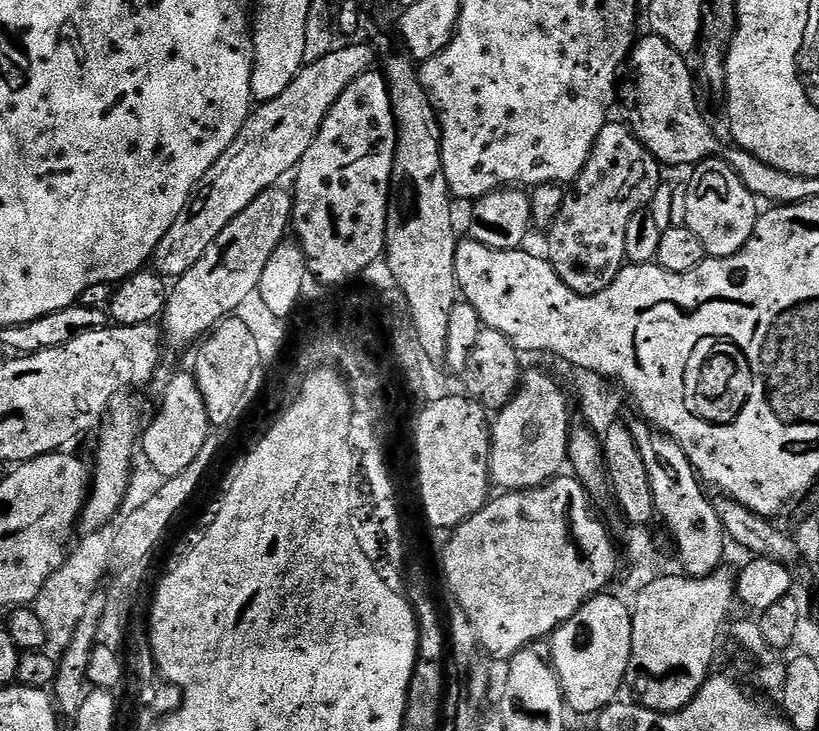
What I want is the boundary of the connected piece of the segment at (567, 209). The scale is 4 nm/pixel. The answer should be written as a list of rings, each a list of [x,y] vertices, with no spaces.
[[[609,122],[602,126],[590,150],[586,166],[565,191],[562,210],[546,232],[548,263],[560,275],[562,282],[566,282],[566,286],[570,286],[570,290],[577,292],[579,296],[597,296],[602,290],[606,290],[606,286],[610,286],[610,282],[614,282],[614,278],[626,264],[626,228],[631,216],[645,206],[651,205],[656,197],[656,191],[662,187],[660,161],[654,158],[654,154],[650,154],[650,150],[646,150],[646,146],[642,146],[642,142],[627,123],[619,123]]]

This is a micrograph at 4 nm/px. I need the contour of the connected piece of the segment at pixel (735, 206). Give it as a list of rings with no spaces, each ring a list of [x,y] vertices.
[[[700,166],[693,171],[696,173],[693,174],[692,181],[689,182],[688,189],[685,190],[684,197],[682,197],[683,223],[702,242],[705,257],[714,260],[730,258],[734,254],[738,254],[738,250],[742,250],[742,246],[746,246],[746,242],[750,242],[750,238],[754,234],[758,215],[758,201],[754,194],[750,194],[750,190],[746,190],[742,178],[738,178],[738,174],[734,174],[732,168],[727,166],[721,166],[721,168],[708,167],[712,166]]]

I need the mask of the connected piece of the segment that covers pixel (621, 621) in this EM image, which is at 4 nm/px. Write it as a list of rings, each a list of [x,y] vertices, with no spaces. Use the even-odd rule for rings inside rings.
[[[597,594],[582,605],[550,637],[550,663],[564,691],[564,702],[576,712],[598,714],[624,688],[631,660],[632,609],[616,596]]]

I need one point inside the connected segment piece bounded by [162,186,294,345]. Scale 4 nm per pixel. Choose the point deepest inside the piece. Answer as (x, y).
(213, 289)

